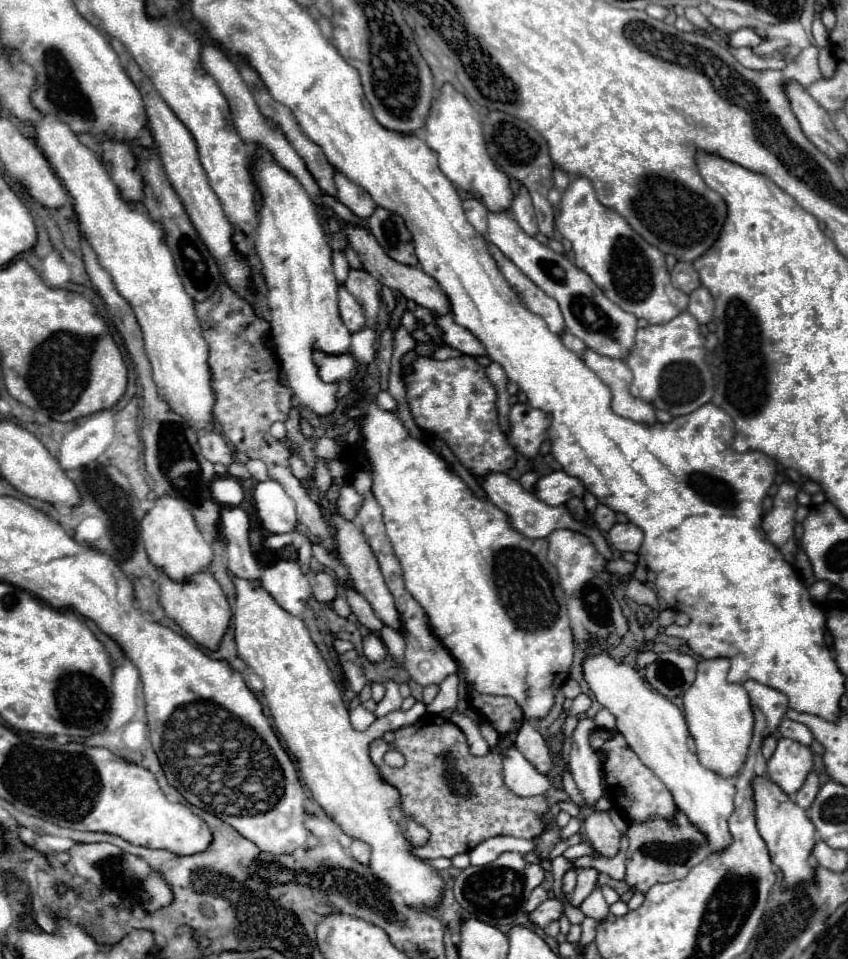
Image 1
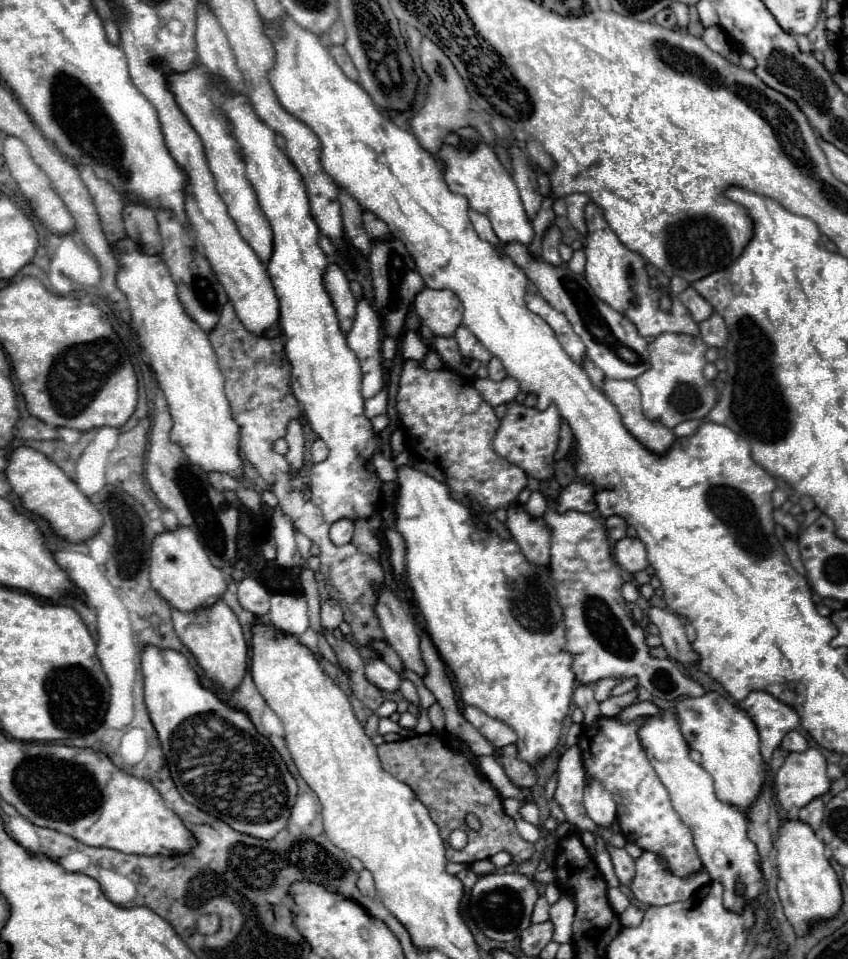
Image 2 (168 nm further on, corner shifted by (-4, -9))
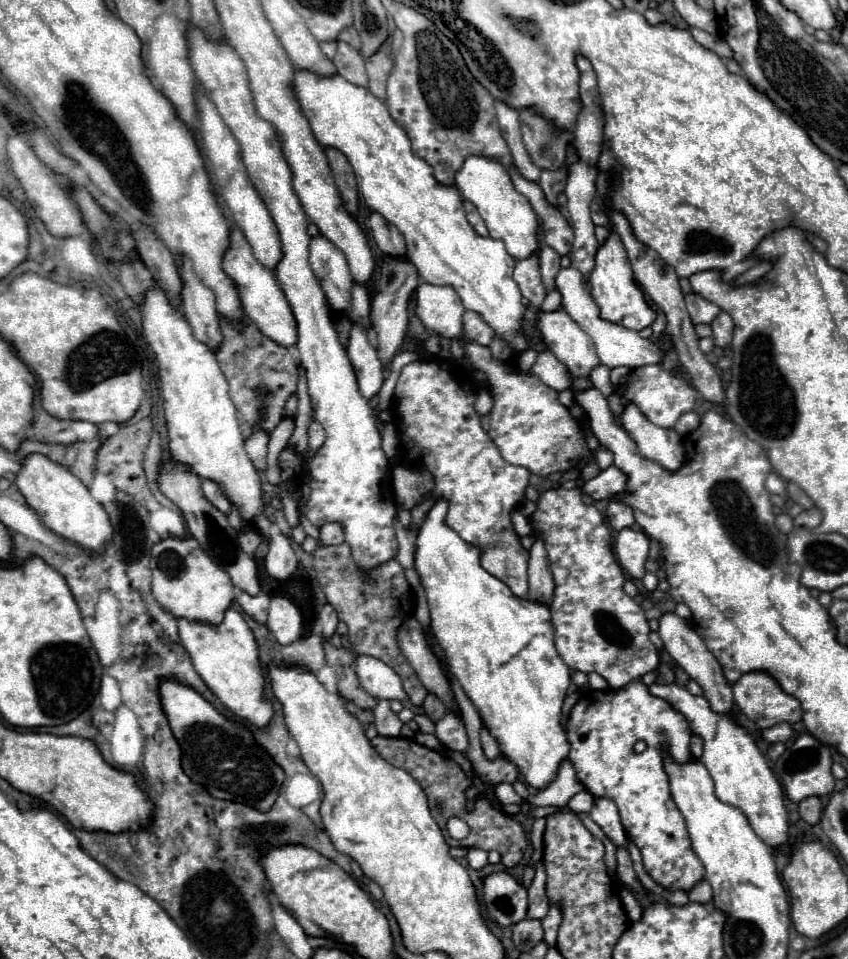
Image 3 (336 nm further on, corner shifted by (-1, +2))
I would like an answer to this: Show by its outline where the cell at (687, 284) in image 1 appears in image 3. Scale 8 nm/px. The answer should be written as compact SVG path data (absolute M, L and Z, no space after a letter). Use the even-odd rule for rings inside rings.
M685 294L685 304L687 304L687 312L695 324L709 324L721 312L721 308L717 304L711 304L709 300L701 298L699 294Z

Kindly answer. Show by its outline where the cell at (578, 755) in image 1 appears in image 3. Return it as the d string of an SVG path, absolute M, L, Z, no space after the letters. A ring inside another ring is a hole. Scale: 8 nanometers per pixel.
M595 798L595 804L593 804L589 816L601 826L601 830L607 834L607 838L611 838L611 842L615 846L627 844L627 834L619 820L617 806L611 798Z

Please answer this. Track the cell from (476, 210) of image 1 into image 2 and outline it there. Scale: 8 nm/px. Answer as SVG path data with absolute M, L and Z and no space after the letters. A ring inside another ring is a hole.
M470 209L470 219L472 219L472 225L474 225L474 229L476 229L476 233L478 233L480 239L484 239L484 241L488 241L488 243L492 243L492 245L498 245L498 243L500 243L498 237L494 235L492 225L490 225L490 221L488 221L486 215Z

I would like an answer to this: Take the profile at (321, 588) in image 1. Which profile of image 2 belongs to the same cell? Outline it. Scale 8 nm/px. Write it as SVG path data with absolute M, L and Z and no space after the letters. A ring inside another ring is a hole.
M332 599L324 601L322 603L322 627L326 631L334 631L334 629L340 627L340 623L342 623L342 609L340 609L340 605L336 601L332 601Z

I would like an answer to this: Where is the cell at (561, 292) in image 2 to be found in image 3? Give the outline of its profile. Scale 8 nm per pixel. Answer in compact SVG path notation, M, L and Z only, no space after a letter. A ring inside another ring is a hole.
M573 266L561 268L559 274L555 276L555 288L559 290L559 294L563 298L565 312L581 326L583 332L587 332L593 338L595 348L597 348L597 356L599 356L601 364L605 364L607 368L617 368L617 366L639 368L639 366L647 366L647 364L657 364L663 358L661 348L655 342L641 338L637 330L629 330L621 324L615 324L615 322L609 322L609 320L601 318L599 306L593 300L583 274L577 268L573 268Z

